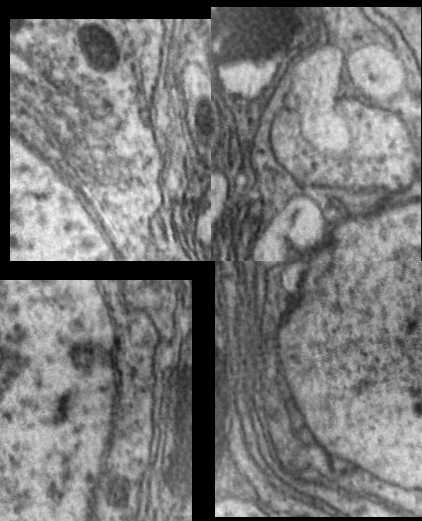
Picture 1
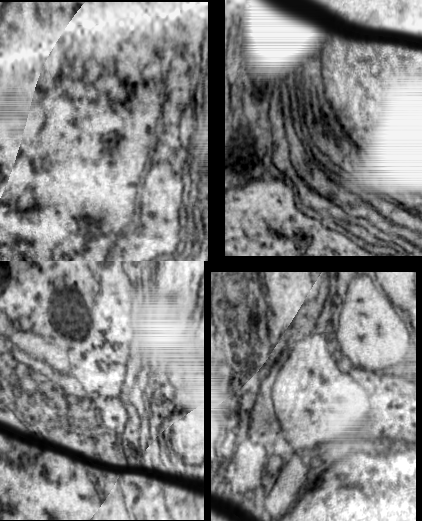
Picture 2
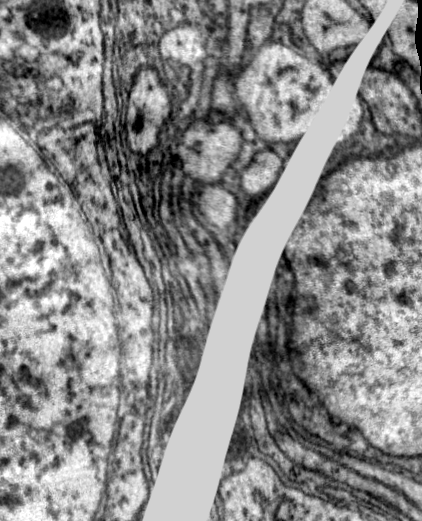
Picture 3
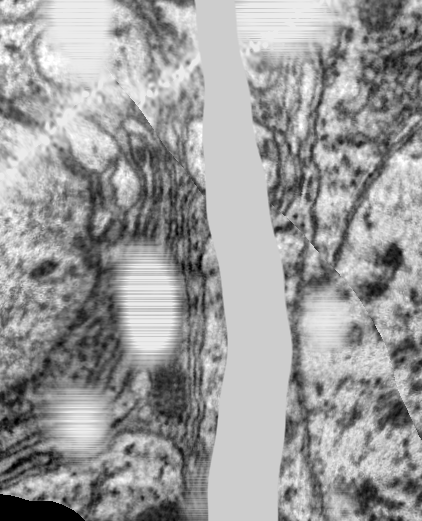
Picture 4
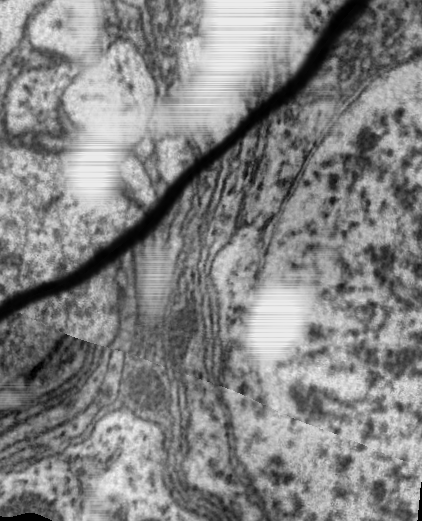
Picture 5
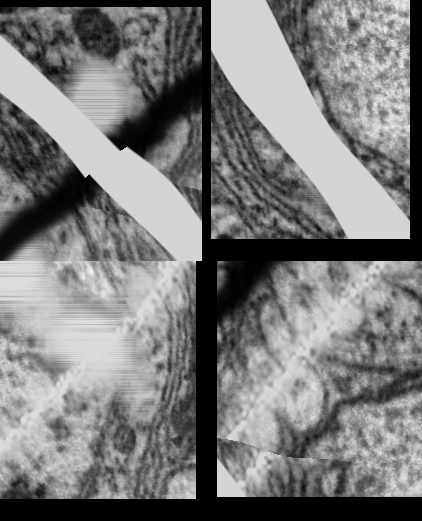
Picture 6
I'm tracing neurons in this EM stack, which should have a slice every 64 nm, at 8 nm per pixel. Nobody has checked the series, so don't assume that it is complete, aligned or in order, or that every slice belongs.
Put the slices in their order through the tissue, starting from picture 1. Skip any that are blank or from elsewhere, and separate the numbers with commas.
1, 6, 4, 2, 5, 3

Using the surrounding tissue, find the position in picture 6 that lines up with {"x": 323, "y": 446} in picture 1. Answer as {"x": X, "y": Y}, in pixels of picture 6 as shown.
{"x": 345, "y": 134}

